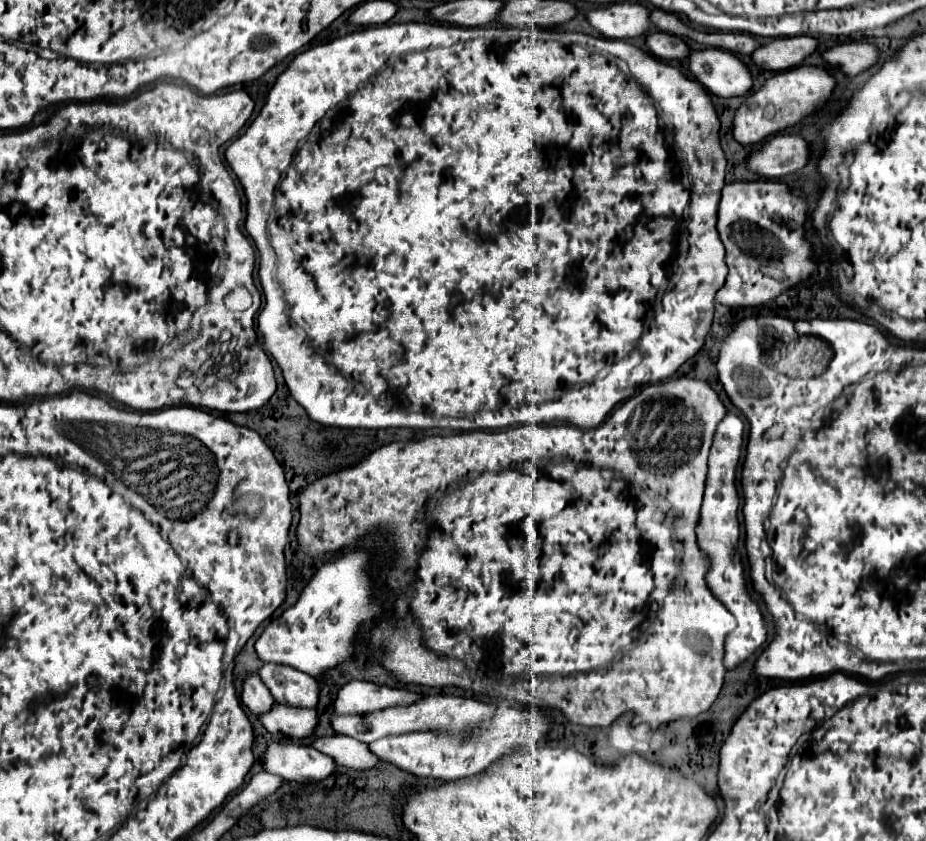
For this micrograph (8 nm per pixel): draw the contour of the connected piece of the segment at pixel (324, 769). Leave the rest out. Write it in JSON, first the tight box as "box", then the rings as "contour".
{"box":[263,743,337,783],"contour":[[[271,743],[263,759],[269,773],[297,783],[323,781],[337,769],[335,759],[329,755],[297,743]]]}

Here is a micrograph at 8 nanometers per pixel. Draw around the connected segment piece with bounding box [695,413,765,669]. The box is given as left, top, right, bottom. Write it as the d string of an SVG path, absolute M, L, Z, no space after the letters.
M727 413L725 419L717 425L713 445L711 445L711 467L705 481L705 495L701 505L701 517L695 527L699 549L709 559L709 569L705 581L715 599L719 599L737 619L737 627L725 637L725 667L733 669L743 663L749 655L755 653L765 643L765 621L757 603L749 597L743 581L743 565L737 551L739 543L739 491L735 485L735 467L739 463L743 443L743 421L737 415Z

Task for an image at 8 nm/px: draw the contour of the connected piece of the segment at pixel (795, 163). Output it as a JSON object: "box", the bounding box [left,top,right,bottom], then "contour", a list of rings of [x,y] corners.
{"box":[747,135,809,179],"contour":[[[777,135],[759,151],[751,153],[747,165],[753,173],[773,179],[803,169],[809,161],[809,143],[797,135]]]}

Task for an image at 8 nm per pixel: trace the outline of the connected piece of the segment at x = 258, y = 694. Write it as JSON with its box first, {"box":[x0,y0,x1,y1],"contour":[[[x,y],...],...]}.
{"box":[241,675,275,717],"contour":[[[249,675],[249,677],[245,677],[241,701],[243,701],[243,705],[245,705],[253,715],[257,715],[257,717],[263,715],[263,713],[267,713],[267,711],[275,705],[275,699],[271,697],[269,689],[263,685],[263,681],[259,679],[259,675]]]}

